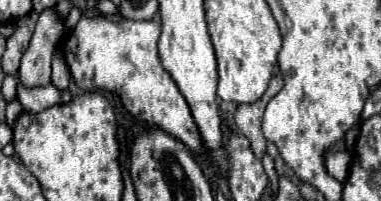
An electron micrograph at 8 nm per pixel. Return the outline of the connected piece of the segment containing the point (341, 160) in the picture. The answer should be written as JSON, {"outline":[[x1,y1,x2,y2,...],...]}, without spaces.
{"outline":[[327,152,325,154,325,166,327,166,327,172,343,182,347,178,347,172,349,172,349,166,351,166,351,156,347,152]]}

